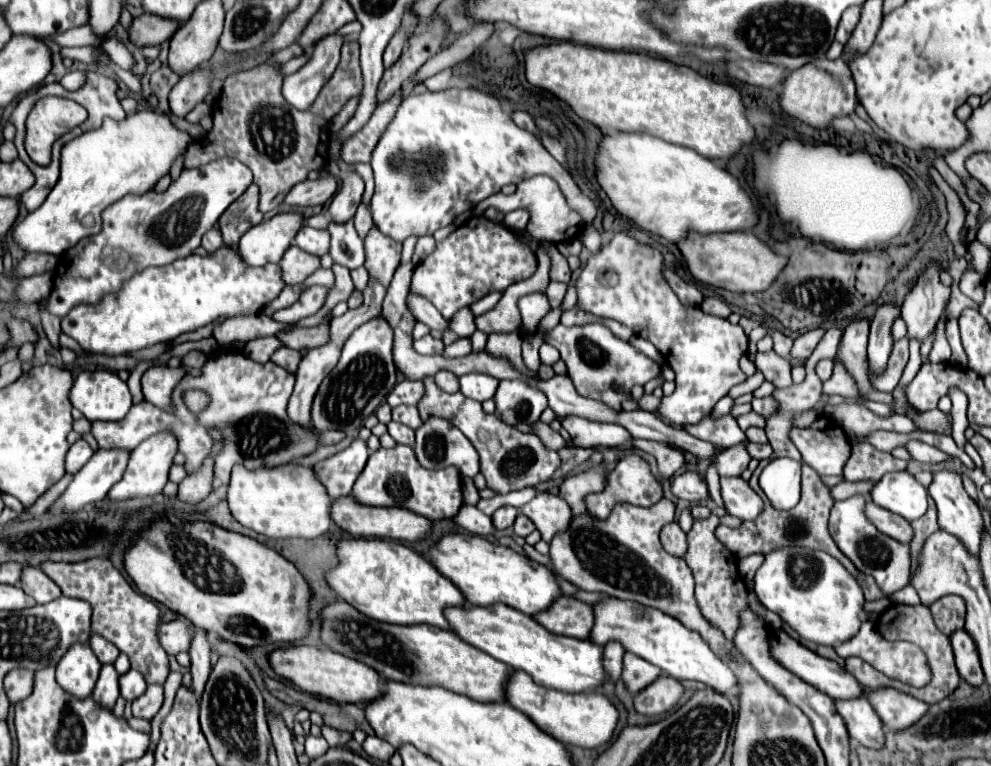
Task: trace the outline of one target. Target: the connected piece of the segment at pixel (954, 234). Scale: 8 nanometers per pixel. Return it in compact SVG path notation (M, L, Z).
M930 166L930 176L934 180L934 184L940 188L940 192L946 196L946 208L948 208L948 224L946 224L946 236L950 238L952 246L954 246L954 254L956 256L964 256L966 254L966 244L962 244L960 240L960 230L964 228L964 220L966 220L966 210L958 198L958 194L946 184L946 180L938 174L938 170L934 166Z

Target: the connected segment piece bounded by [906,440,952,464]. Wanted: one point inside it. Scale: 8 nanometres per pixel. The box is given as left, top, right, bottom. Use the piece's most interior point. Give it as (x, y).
(922, 452)

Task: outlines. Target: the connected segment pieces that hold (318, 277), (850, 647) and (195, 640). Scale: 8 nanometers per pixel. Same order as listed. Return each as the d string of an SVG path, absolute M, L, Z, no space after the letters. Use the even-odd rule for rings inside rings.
M320 268L320 270L316 270L312 276L308 276L304 280L304 288L310 288L312 284L322 284L322 286L328 286L330 288L332 286L332 280L334 280L334 272Z
M868 620L862 624L860 632L852 640L836 646L836 654L842 656L842 658L860 656L862 660L866 660L872 666L876 666L888 678L894 678L894 680L900 680L900 682L906 682L906 684L912 684L912 686L922 686L922 684L928 684L930 682L930 666L928 666L926 654L920 652L920 648L914 646L914 644L908 644L908 642L888 642L888 640L884 640L876 632L874 624L868 622Z
M192 630L192 644L190 644L190 674L194 678L194 694L200 700L200 692L204 692L204 684L210 674L210 642L204 630Z

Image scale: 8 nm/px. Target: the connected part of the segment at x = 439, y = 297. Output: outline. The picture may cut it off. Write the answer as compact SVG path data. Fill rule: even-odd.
M472 216L466 224L462 224L454 234L450 234L444 242L438 244L436 252L432 256L428 256L424 262L420 262L414 268L414 276L412 276L412 290L424 294L424 298L428 298L438 312L448 320L452 318L460 308L470 306L474 302L478 302L480 298L484 298L486 294L500 290L504 292L510 284L516 284L520 280L530 278L536 272L538 260L534 256L534 252L530 250L528 244L520 242L518 232L514 232L512 228L492 222L484 216Z

